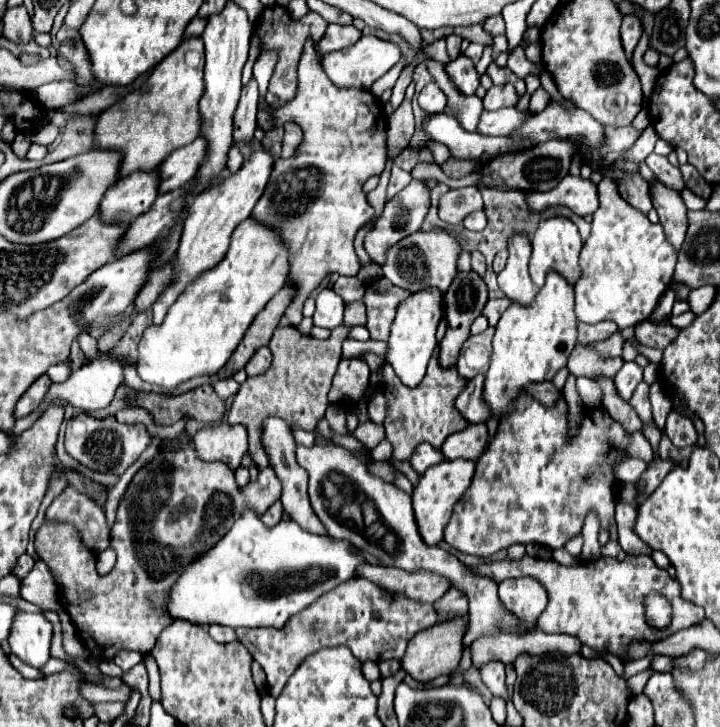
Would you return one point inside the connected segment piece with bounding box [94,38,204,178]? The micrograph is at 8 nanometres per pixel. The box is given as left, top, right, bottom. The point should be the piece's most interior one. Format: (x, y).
(145, 126)

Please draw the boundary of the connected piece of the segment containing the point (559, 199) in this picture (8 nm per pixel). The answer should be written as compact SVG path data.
M568 174L550 192L530 192L528 194L528 206L536 212L544 210L546 206L556 206L556 204L564 204L572 208L572 212L576 212L578 216L594 214L596 208L600 208L598 186L592 180Z

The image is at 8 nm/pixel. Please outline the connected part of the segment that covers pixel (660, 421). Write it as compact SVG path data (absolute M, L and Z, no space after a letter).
M654 382L650 386L650 402L652 402L652 414L654 414L654 422L660 430L664 430L664 422L666 422L666 416L668 412L672 410L672 404L670 400L666 398L664 394L664 386L660 382Z

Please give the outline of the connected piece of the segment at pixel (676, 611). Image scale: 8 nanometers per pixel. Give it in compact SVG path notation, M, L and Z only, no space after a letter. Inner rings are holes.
M650 554L626 556L622 562L616 558L598 558L592 562L582 562L578 566L562 566L556 560L538 560L534 556L524 556L522 560L500 560L492 564L482 564L474 568L484 576L492 576L496 582L518 576L536 578L548 592L548 606L538 618L538 628L550 634L574 634L582 644L592 646L602 652L614 652L618 658L624 658L628 640L646 638L660 640L678 630L684 630L692 624L698 624L704 618L704 608L690 604L680 596L680 584L676 578L654 564ZM650 592L662 594L672 606L672 620L668 628L652 628L646 620L646 596Z

